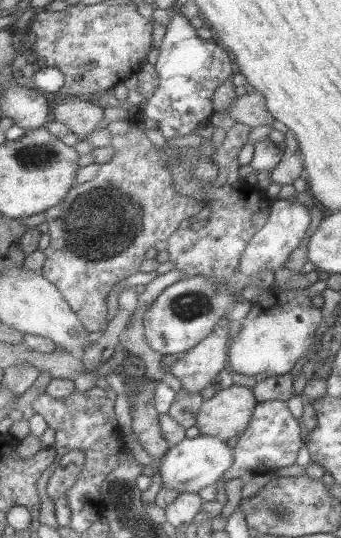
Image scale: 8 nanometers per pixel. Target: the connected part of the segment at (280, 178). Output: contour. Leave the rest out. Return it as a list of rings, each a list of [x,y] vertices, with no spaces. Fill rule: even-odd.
[[[291,131],[285,133],[285,149],[280,162],[270,172],[269,180],[276,184],[292,184],[296,178],[303,177],[304,167],[297,141]]]

